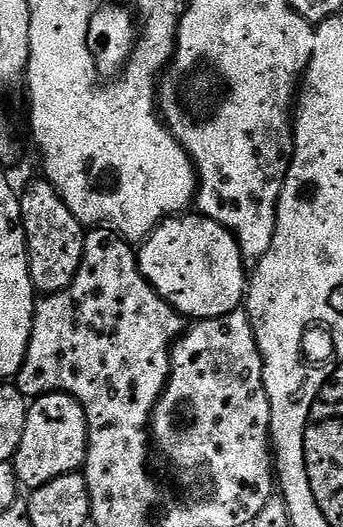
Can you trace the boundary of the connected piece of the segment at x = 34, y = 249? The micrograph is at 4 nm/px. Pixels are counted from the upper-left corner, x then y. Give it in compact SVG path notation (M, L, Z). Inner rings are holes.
M37 177L20 196L20 222L24 225L24 236L28 246L28 268L32 286L44 295L53 295L66 289L82 265L85 228L70 213L66 201L54 189L54 185L43 177Z

